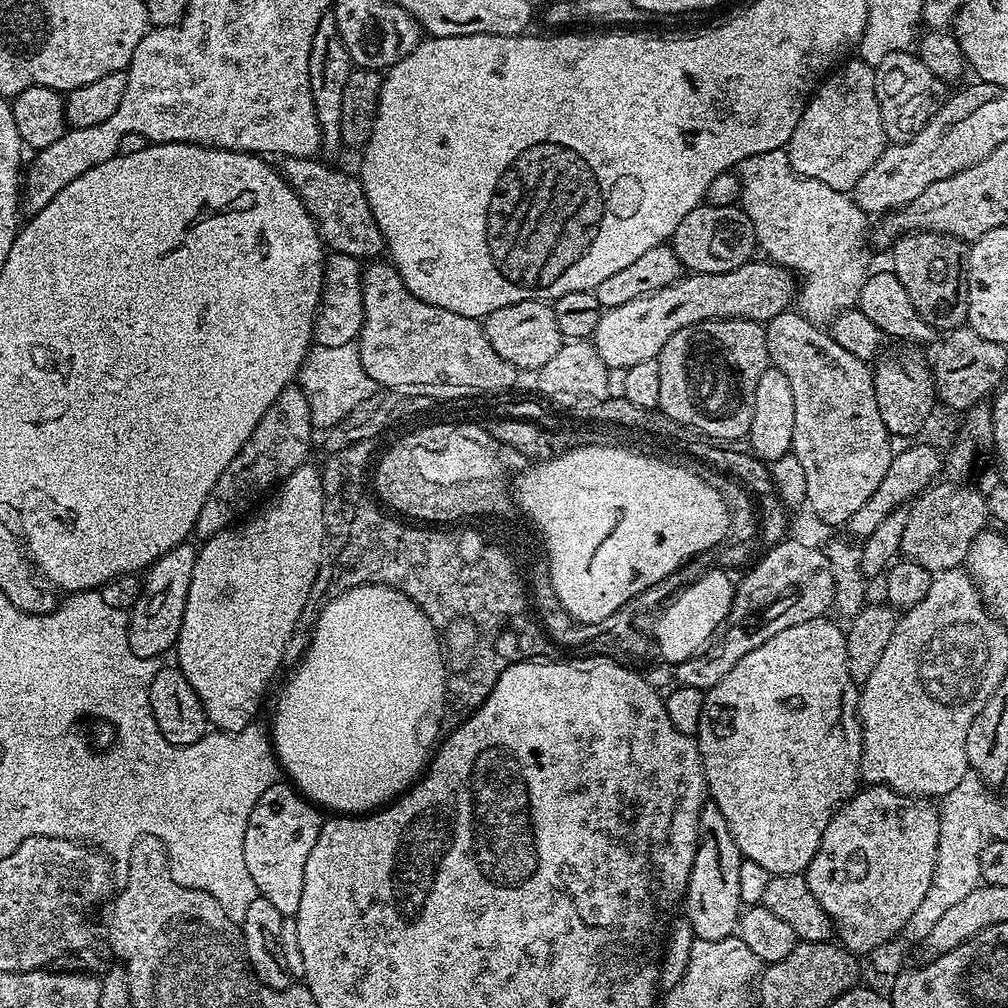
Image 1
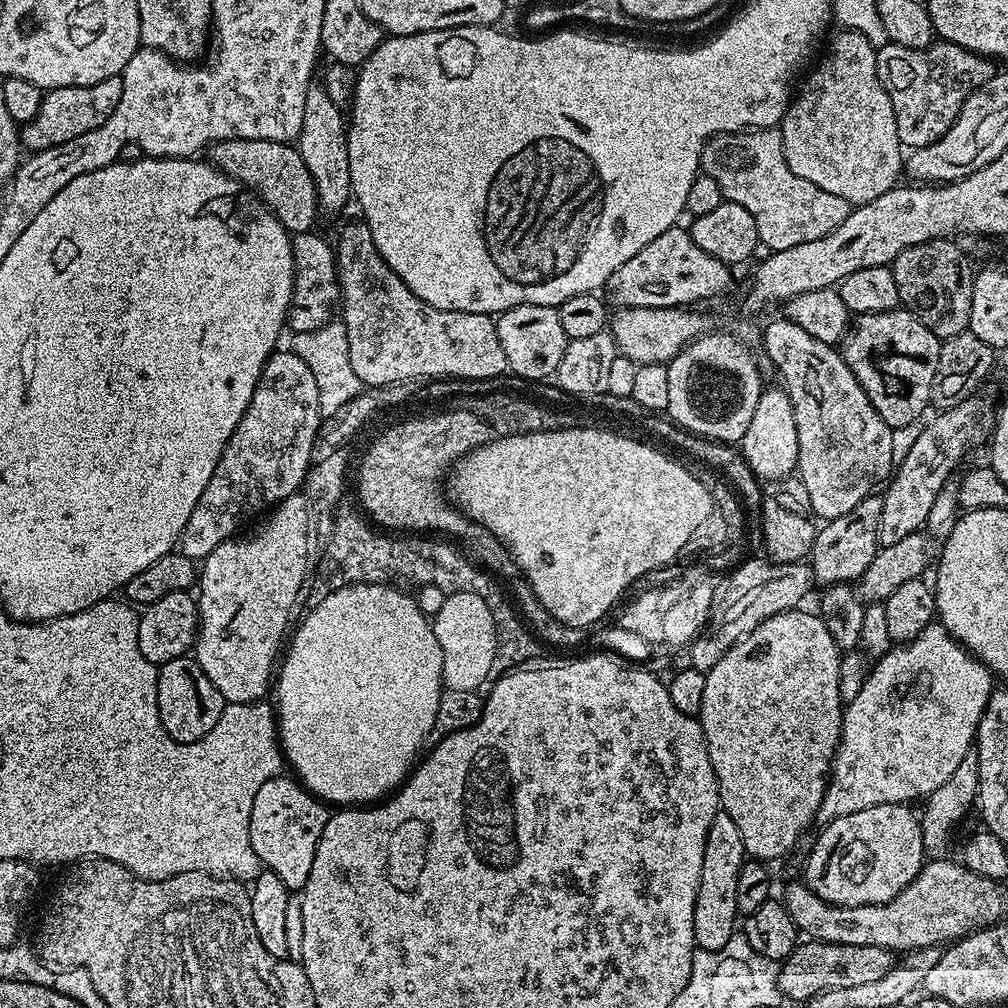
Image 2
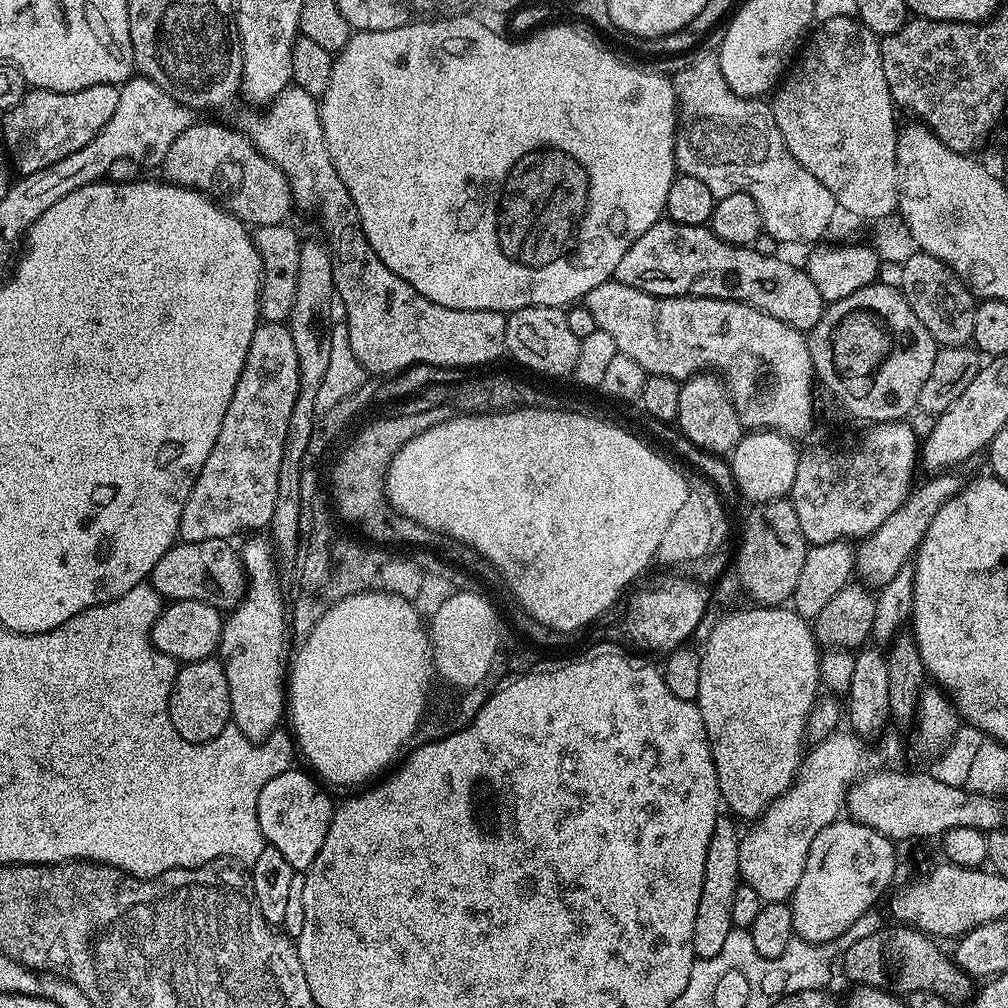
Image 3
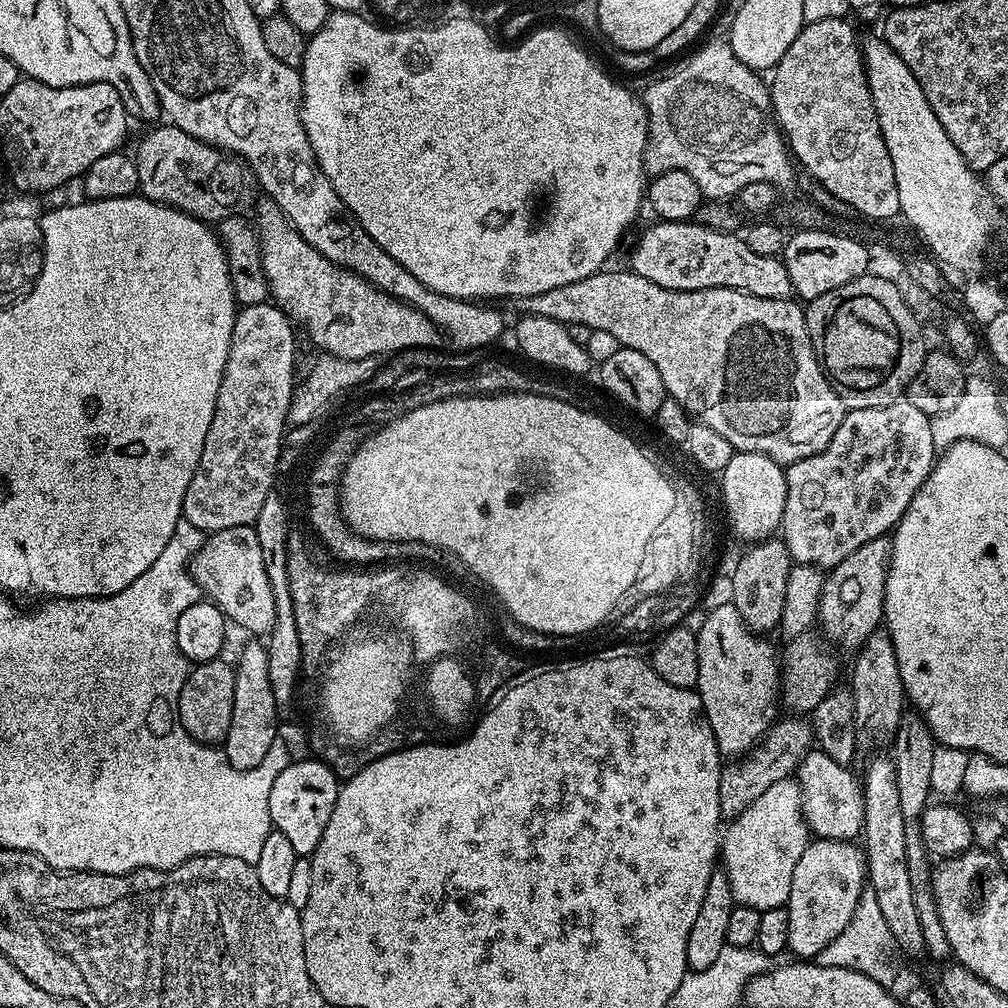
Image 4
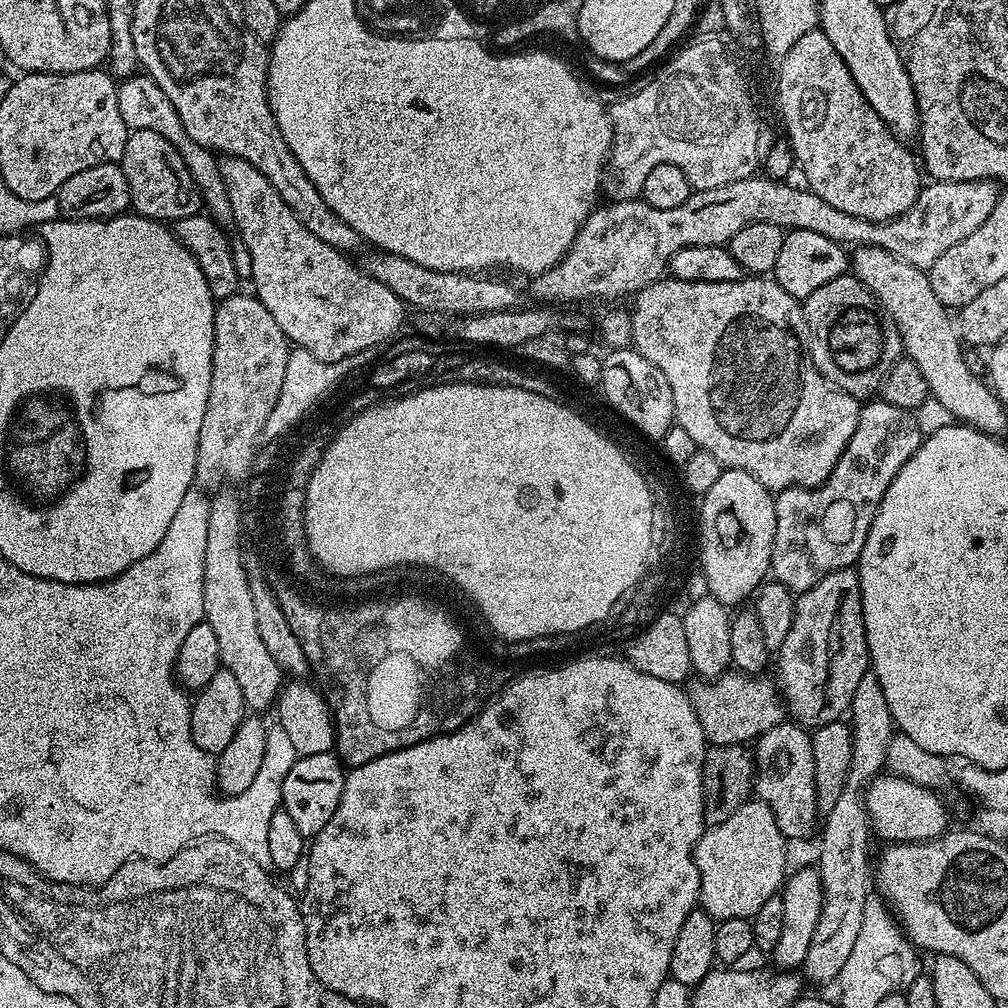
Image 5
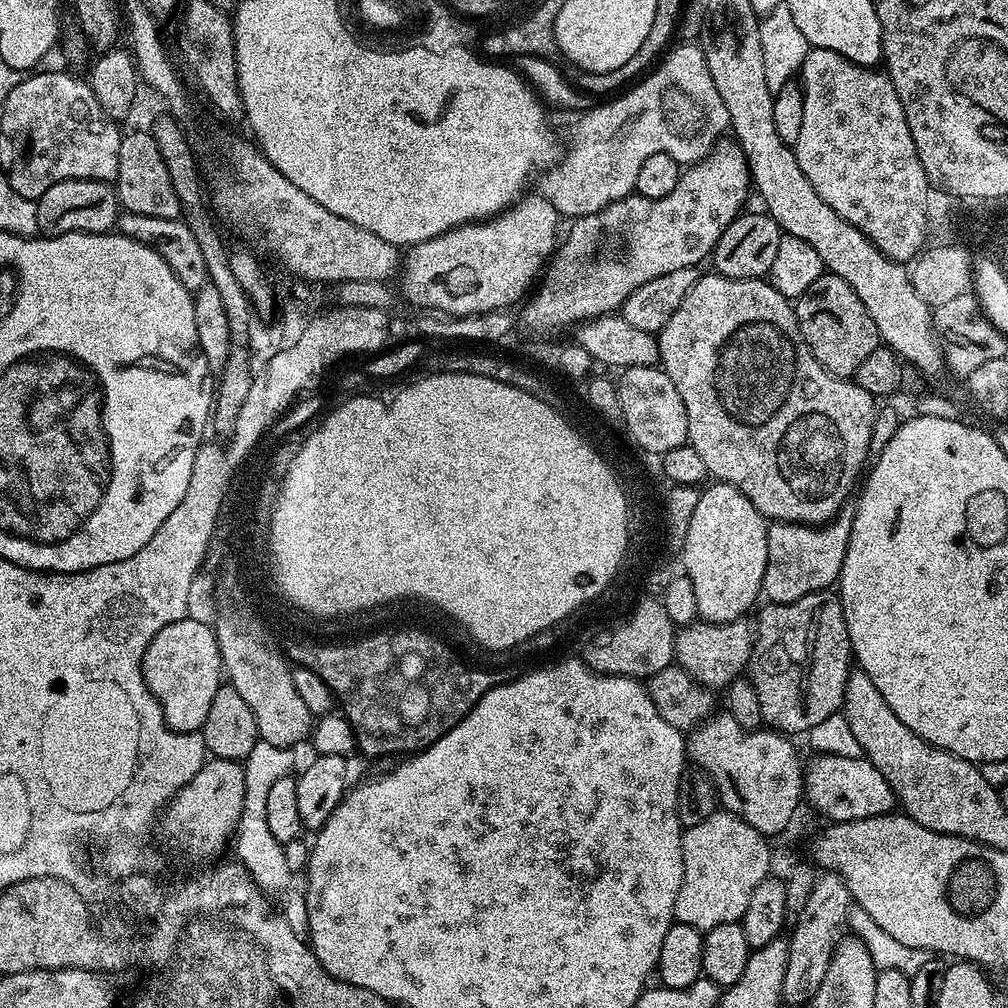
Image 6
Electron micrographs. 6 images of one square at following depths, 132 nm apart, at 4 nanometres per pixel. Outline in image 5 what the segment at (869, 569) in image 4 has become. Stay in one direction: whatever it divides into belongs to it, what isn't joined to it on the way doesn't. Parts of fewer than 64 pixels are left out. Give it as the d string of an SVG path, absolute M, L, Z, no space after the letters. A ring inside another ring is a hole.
M855 567L850 568L836 568L830 574L821 576L820 581L811 586L805 587L804 591L796 596L795 616L794 621L791 622L790 631L783 639L782 646L775 653L774 668L776 664L776 672L774 671L774 679L780 689L780 694L784 698L784 707L787 715L791 717L795 723L803 726L805 729L811 730L815 727L820 727L843 717L851 707L854 692L858 688L858 683L867 675L870 668L870 661L868 659L868 647L865 642L865 624L862 618L861 606L861 588L860 577Z

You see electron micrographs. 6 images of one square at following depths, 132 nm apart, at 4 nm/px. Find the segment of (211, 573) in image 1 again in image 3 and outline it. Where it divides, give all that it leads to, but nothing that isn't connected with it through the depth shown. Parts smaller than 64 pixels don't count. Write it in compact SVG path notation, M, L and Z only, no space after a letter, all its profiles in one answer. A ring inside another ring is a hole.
M256 534L248 540L239 553L247 576L247 592L243 600L227 613L222 638L218 649L226 670L226 682L230 686L230 706L232 707L231 723L246 738L262 741L271 732L281 727L280 719L286 716L286 660L284 664L284 632L286 636L286 600L280 593L280 576L276 573L277 553L271 539Z

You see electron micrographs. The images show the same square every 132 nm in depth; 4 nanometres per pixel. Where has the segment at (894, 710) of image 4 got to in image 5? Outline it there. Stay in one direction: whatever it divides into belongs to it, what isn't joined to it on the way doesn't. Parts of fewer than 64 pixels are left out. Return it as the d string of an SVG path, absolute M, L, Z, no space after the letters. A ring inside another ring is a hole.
M867 674L858 683L854 692L850 707L850 727L852 729L852 761L848 771L848 781L844 792L838 794L838 802L834 802L834 810L830 810L823 817L820 836L820 864L818 871L824 901L822 902L822 914L818 918L818 926L814 928L814 938L810 938L810 950L806 950L806 958L802 965L802 976L805 981L813 980L816 984L828 984L839 981L842 966L846 966L846 958L854 951L854 942L862 930L862 914L866 910L866 898L870 894L870 860L868 864L868 836L870 837L870 821L866 800L862 793L865 791L868 781L881 775L885 767L886 746L894 735L894 725L890 706L886 706L886 694L882 694L882 686L878 678Z

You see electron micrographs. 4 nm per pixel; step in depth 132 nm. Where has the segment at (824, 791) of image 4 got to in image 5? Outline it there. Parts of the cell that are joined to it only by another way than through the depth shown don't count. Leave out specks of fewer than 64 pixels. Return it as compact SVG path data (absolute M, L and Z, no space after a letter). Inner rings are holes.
M785 722L761 732L756 737L754 792L763 804L770 806L774 822L778 822L778 830L782 830L785 841L804 840L812 831L817 831L814 750L811 735L801 725Z

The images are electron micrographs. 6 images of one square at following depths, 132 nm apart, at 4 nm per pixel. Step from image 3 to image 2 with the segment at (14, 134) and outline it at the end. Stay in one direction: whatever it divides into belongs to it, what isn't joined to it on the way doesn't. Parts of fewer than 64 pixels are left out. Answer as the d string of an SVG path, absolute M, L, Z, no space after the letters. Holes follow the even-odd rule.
M120 76L94 82L94 86L77 88L53 88L44 92L44 101L38 114L28 124L19 129L20 143L29 153L50 150L59 144L70 142L106 122L122 98L122 79Z

